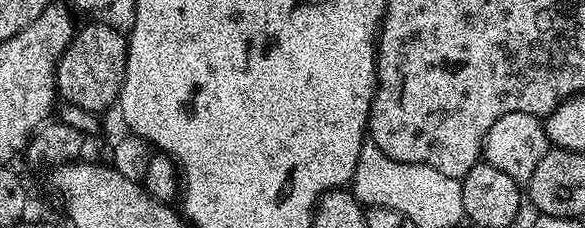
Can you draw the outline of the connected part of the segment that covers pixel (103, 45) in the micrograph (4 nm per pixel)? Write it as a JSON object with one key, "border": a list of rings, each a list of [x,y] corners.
{"border":[[[87,23],[76,30],[55,70],[55,86],[62,102],[104,113],[116,106],[127,64],[127,35],[111,23]]]}

